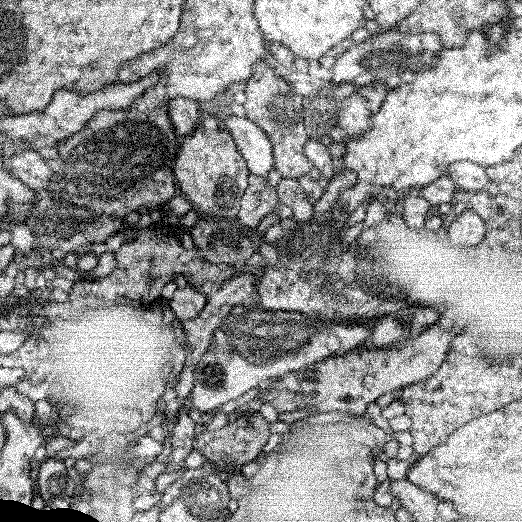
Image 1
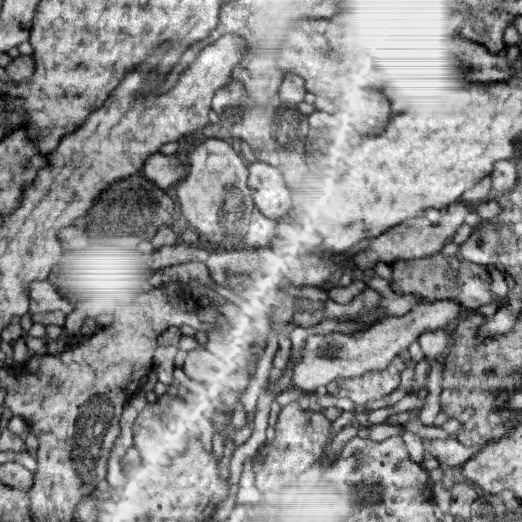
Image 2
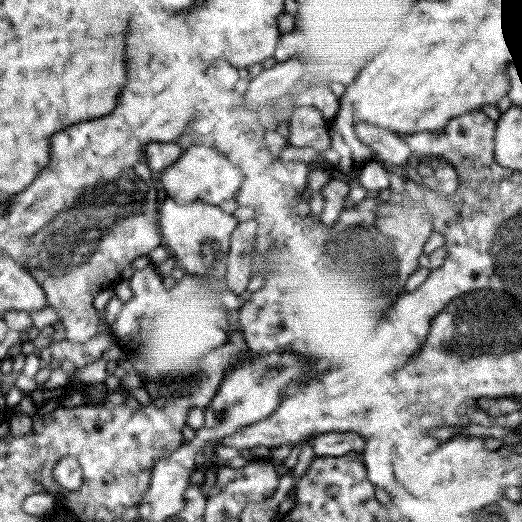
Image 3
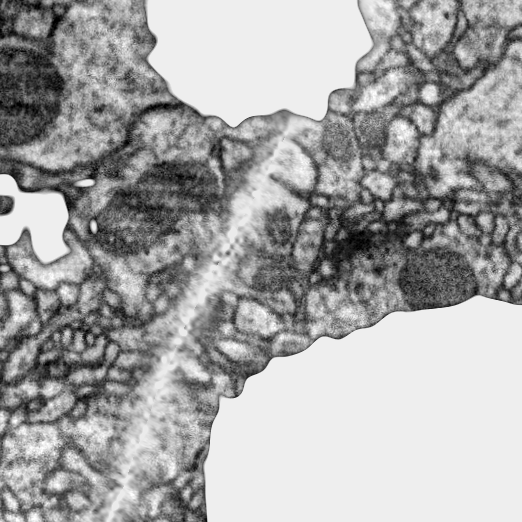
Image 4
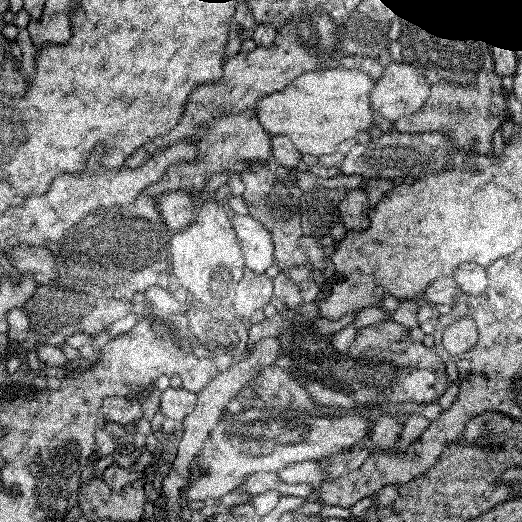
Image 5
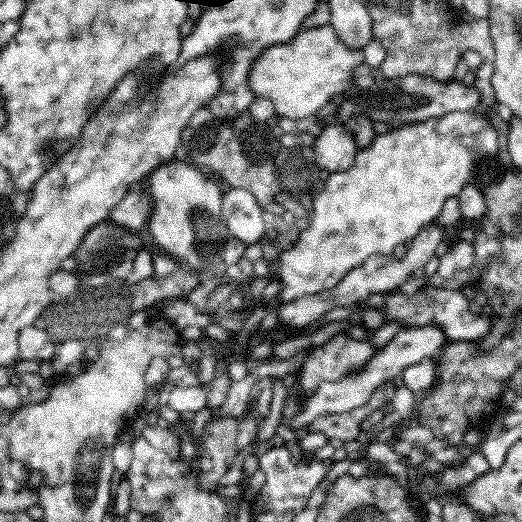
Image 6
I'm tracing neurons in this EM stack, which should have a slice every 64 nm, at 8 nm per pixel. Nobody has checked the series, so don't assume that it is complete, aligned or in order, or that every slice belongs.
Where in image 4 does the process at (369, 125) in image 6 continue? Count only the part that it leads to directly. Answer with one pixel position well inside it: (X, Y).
(424, 118)

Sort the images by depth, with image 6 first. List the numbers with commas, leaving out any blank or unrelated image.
6, 2, 5, 1, 4, 3

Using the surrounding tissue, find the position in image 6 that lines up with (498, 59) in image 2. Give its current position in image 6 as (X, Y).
(452, 88)

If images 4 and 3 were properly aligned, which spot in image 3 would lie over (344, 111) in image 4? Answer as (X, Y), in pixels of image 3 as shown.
(246, 102)

